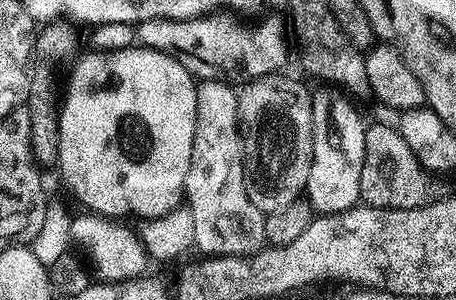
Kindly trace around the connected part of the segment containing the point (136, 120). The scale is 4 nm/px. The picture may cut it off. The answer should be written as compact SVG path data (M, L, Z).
M141 44L126 47L123 50L95 49L91 53L84 55L82 59L79 57L73 63L74 71L71 72L70 79L66 82L66 90L64 86L64 97L61 99L58 115L60 148L58 149L57 169L62 169L62 178L66 181L67 188L74 193L76 201L86 205L83 207L89 213L100 214L104 218L115 220L126 220L129 214L134 218L140 218L139 220L162 217L179 207L184 200L188 164L192 160L192 140L196 128L196 92L198 88L195 75L174 55L165 54Z

